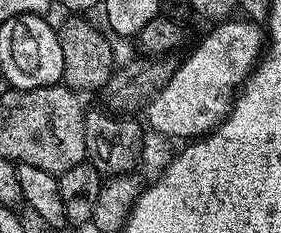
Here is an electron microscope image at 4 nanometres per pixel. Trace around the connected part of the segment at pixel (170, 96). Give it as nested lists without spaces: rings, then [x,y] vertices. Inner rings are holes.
[[[233,17],[228,21],[218,22],[214,27],[217,28],[207,32],[202,37],[201,44],[186,59],[182,58],[178,62],[171,81],[163,85],[161,92],[154,96],[152,103],[149,104],[147,116],[149,115],[150,124],[148,123],[148,126],[150,128],[153,126],[159,134],[170,135],[173,139],[185,139],[181,141],[192,141],[208,135],[210,131],[221,126],[222,121],[229,117],[229,112],[235,102],[235,92],[253,74],[262,58],[263,31],[257,23],[245,17]]]

